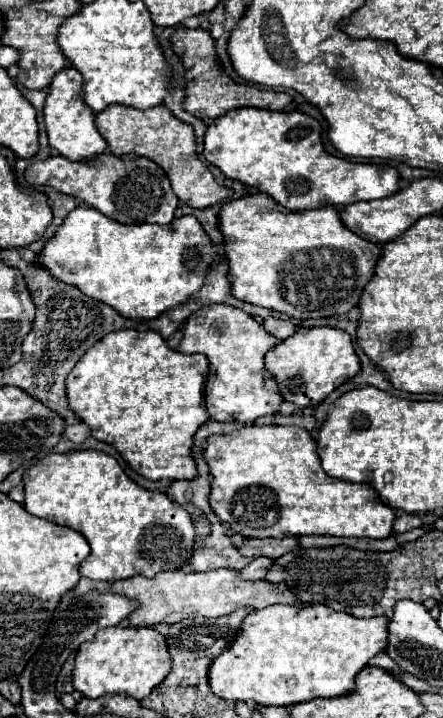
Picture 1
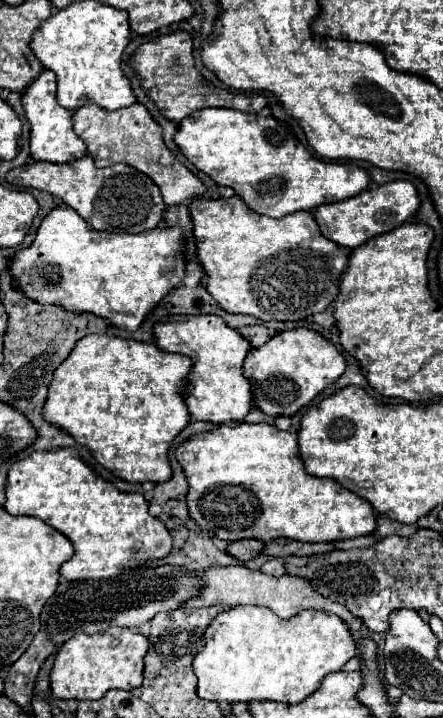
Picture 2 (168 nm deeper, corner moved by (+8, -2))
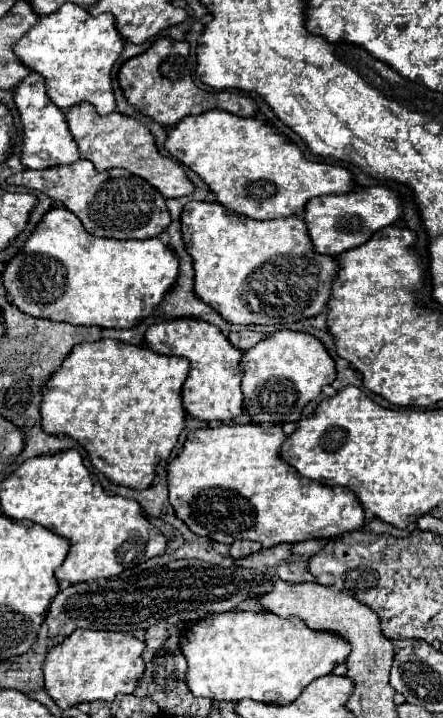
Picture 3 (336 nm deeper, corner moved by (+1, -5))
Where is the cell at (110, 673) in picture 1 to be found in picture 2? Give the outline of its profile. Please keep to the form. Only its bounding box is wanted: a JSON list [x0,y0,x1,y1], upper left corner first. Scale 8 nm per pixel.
[50,628,148,700]

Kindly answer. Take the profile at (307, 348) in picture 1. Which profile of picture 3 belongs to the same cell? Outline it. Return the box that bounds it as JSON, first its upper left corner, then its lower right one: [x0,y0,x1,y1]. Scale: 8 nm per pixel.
[241,331,337,423]

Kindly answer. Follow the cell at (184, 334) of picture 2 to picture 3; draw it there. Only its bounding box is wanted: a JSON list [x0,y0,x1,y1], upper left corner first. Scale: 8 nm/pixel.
[145,319,243,421]

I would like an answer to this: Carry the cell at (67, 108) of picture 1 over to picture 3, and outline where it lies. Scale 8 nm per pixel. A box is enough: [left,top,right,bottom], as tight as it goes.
[15,71,81,169]

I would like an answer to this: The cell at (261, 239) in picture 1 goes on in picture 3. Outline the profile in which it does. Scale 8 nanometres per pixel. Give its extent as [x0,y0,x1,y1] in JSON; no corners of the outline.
[181,201,339,325]

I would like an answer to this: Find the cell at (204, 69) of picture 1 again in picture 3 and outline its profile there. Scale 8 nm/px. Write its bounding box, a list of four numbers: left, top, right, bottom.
[119,37,257,127]

